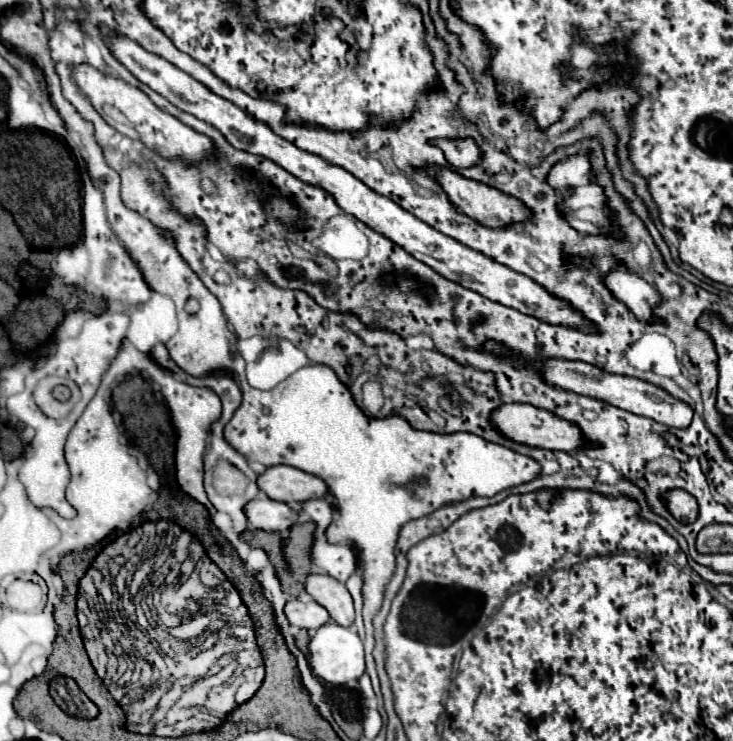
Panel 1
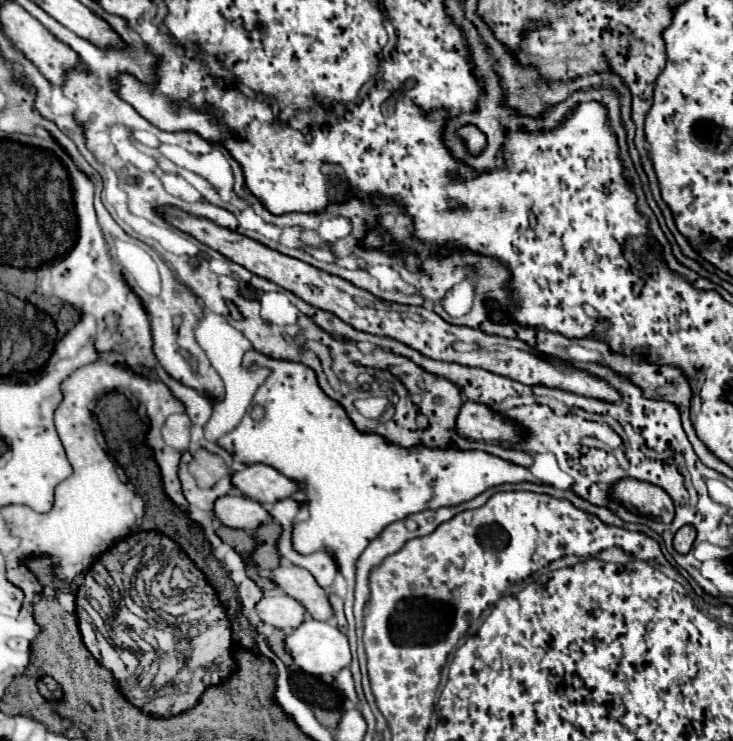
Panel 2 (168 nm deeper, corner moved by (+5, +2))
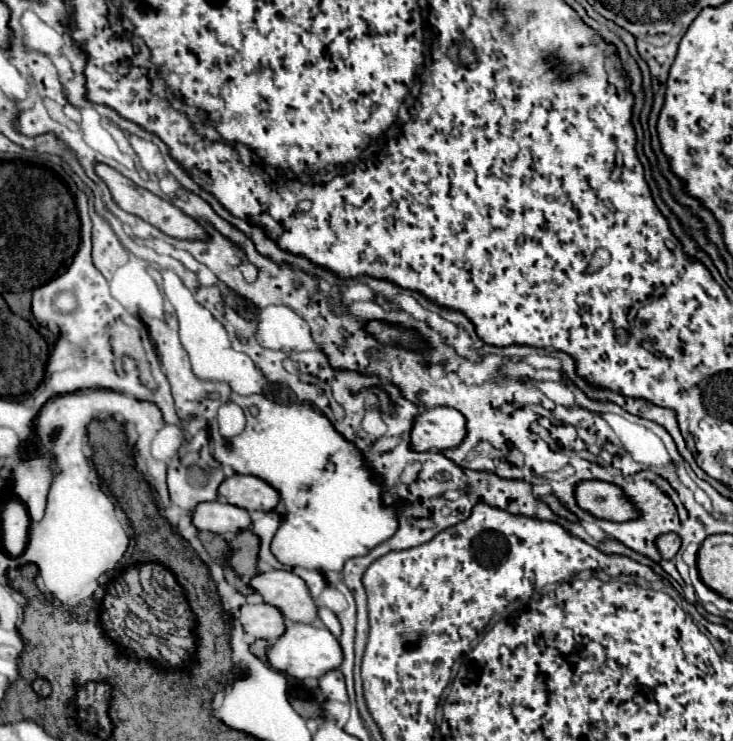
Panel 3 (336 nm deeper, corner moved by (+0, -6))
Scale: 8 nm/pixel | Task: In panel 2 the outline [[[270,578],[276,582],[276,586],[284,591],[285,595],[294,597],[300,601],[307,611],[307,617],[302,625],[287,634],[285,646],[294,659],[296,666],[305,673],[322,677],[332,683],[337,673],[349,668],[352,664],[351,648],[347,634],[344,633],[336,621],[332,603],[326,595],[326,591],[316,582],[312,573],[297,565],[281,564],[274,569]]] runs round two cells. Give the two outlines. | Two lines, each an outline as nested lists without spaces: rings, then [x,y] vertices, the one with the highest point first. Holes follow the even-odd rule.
[[[281,564],[274,569],[270,578],[285,595],[300,601],[311,616],[317,621],[334,621],[335,613],[326,591],[316,582],[312,573],[297,565]]]
[[[311,616],[304,619],[302,625],[287,634],[285,646],[294,659],[296,666],[305,673],[322,677],[332,683],[337,673],[349,668],[352,664],[351,648],[347,634],[344,633],[336,621],[317,621]]]

